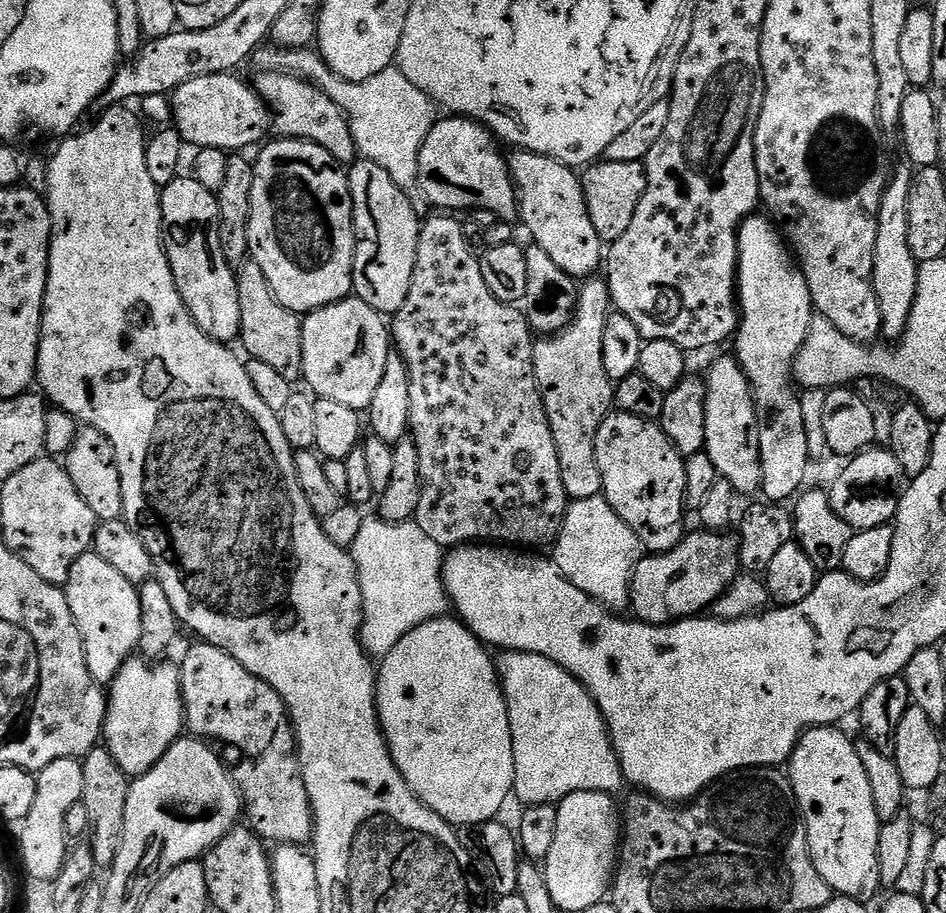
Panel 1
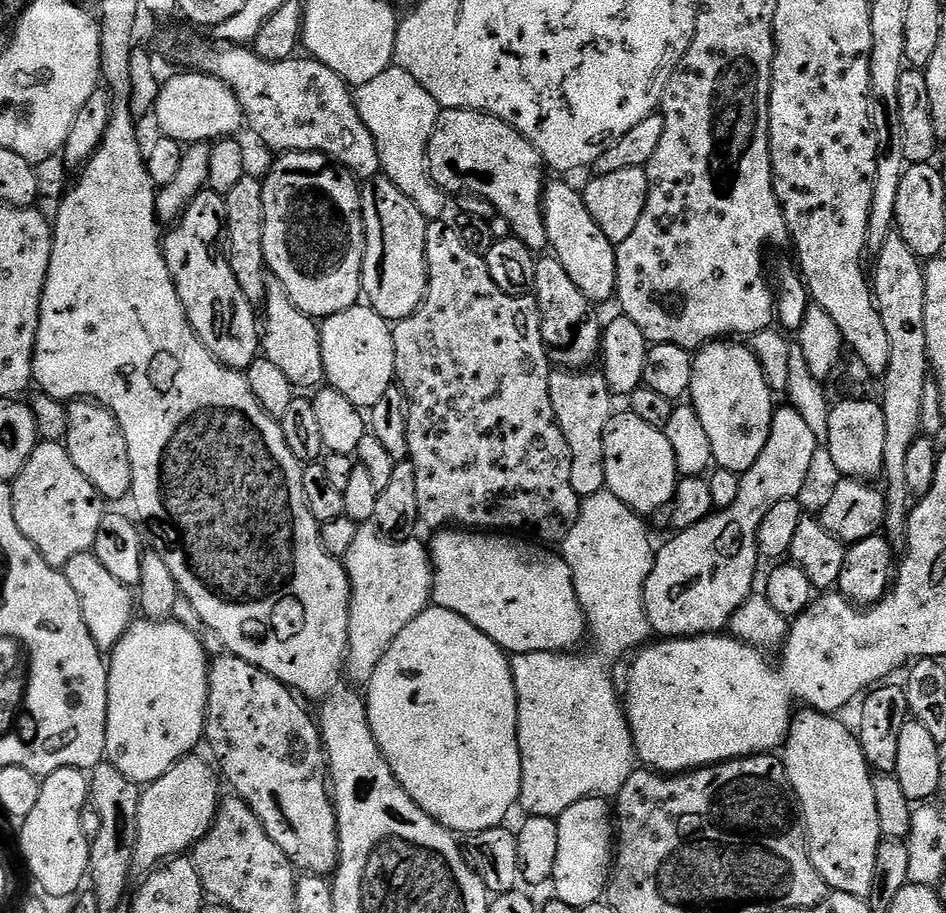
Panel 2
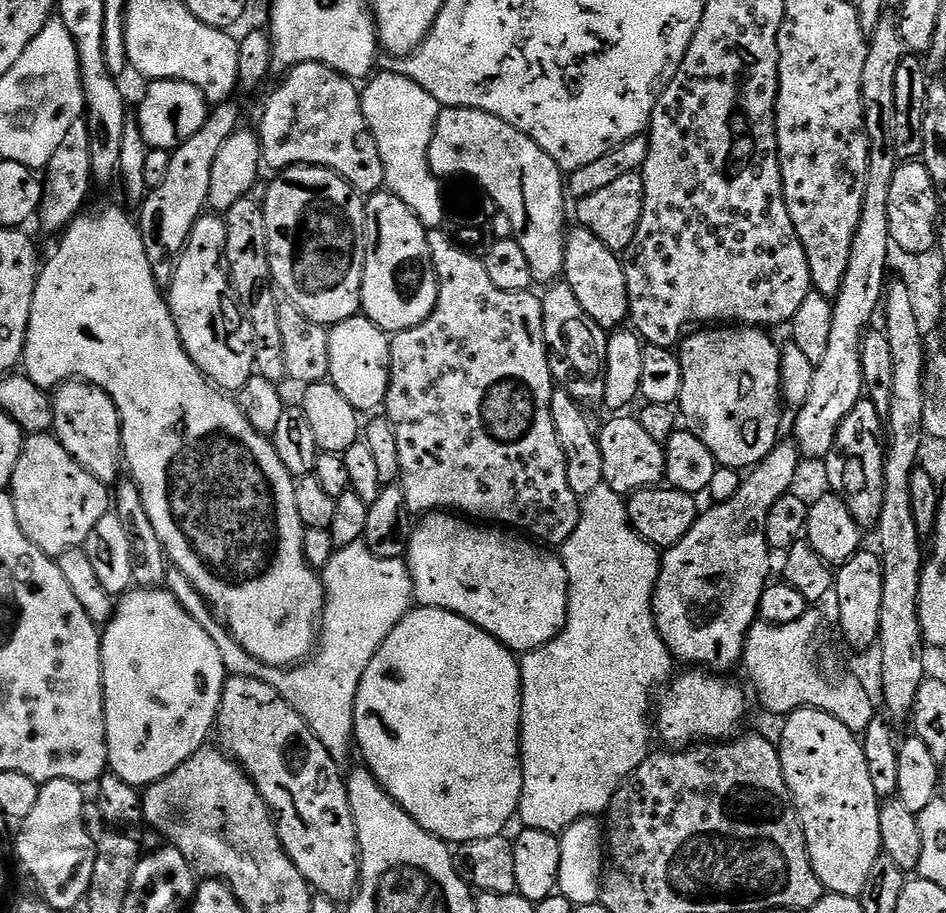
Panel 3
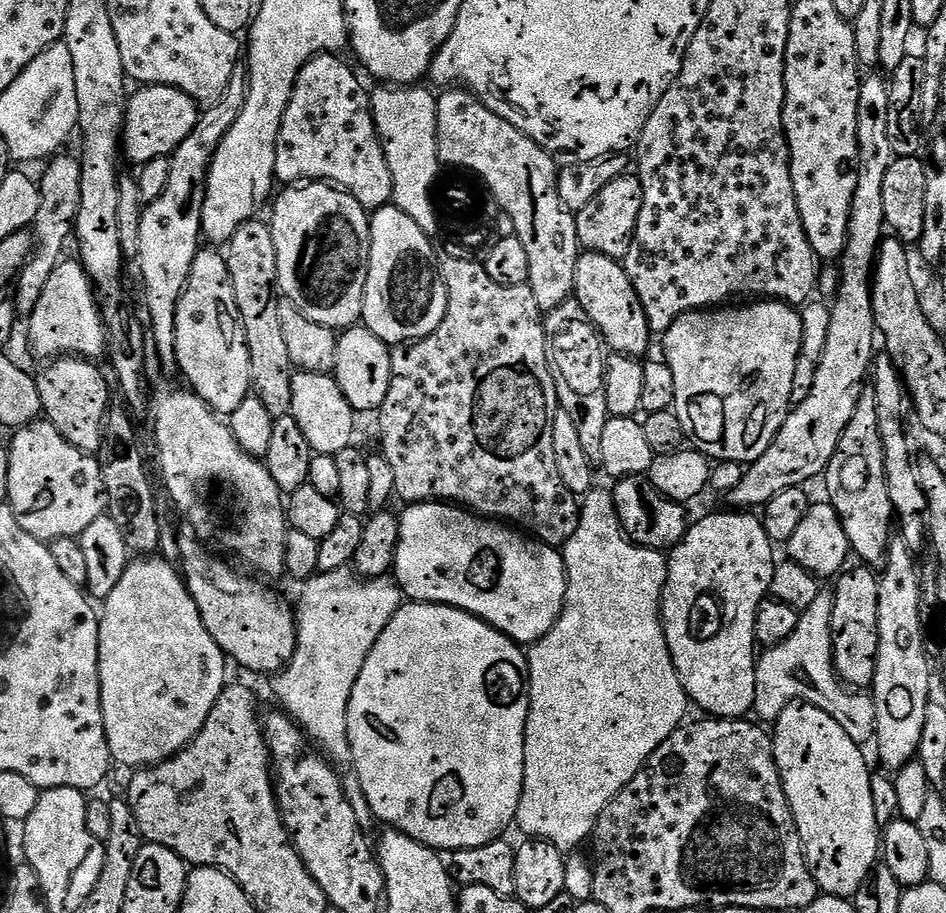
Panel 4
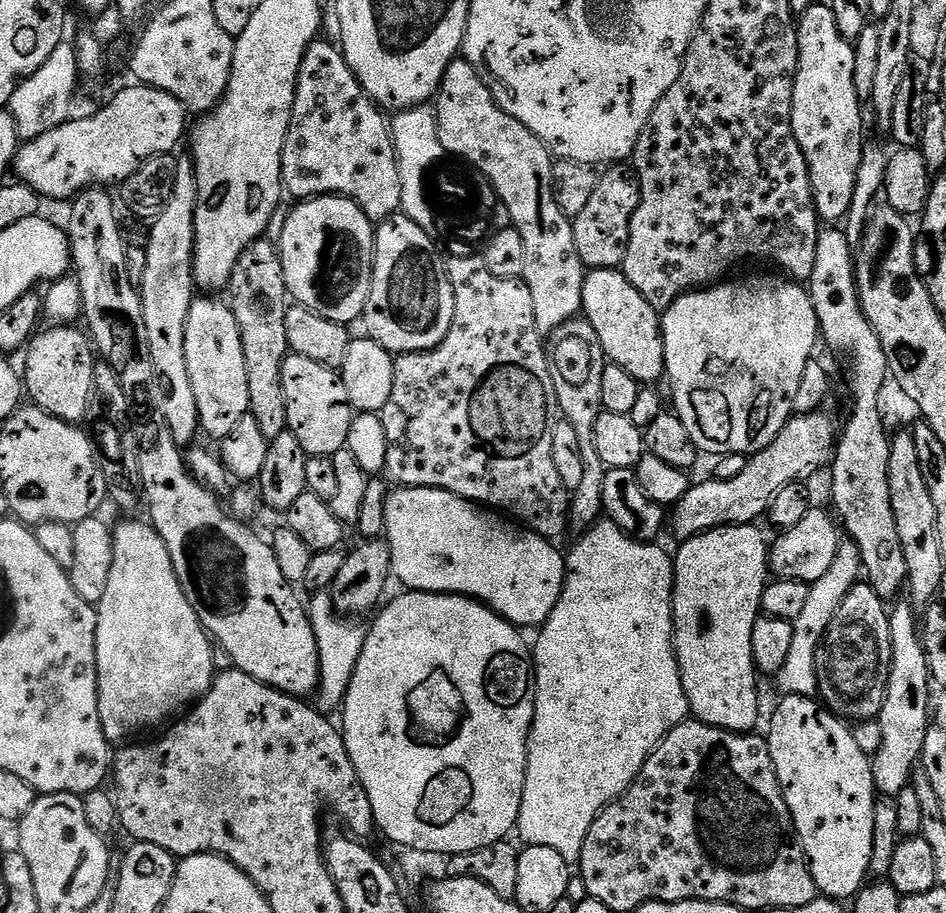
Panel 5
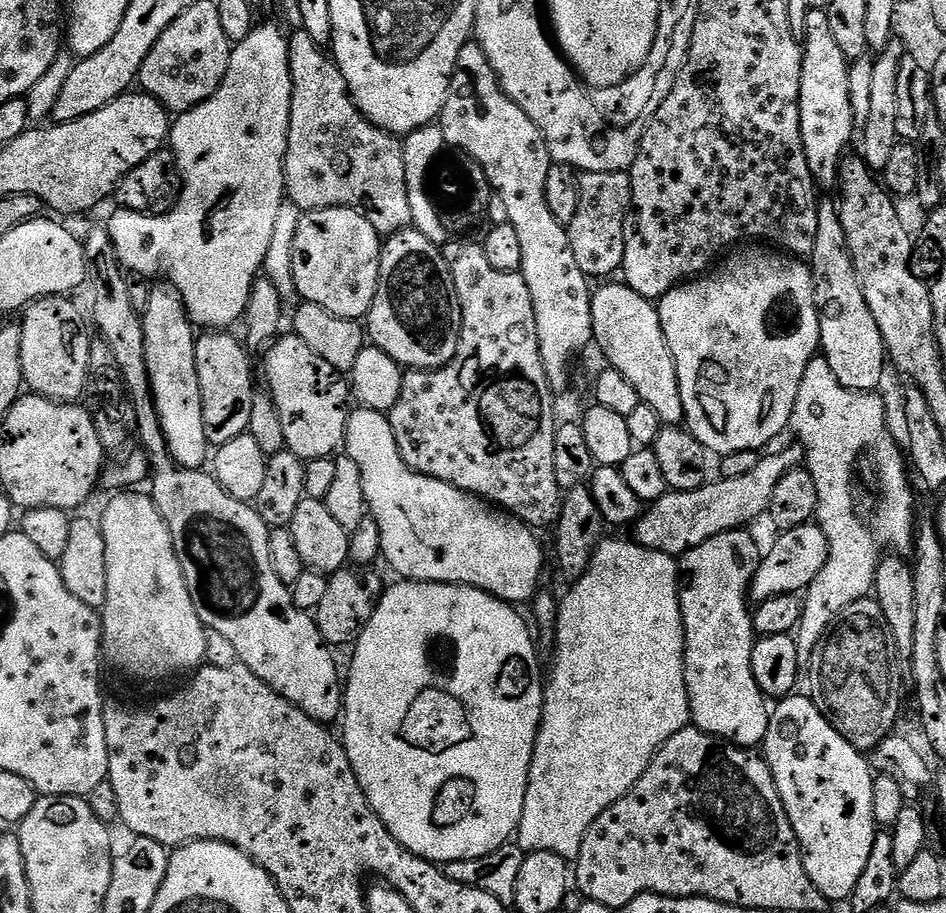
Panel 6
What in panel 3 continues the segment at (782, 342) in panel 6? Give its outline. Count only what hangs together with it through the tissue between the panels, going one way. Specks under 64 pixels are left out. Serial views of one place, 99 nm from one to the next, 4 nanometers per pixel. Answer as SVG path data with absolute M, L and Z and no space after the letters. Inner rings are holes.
M712 326L685 335L678 348L682 362L682 394L678 412L683 427L694 433L706 450L716 455L717 465L725 468L751 469L771 454L778 443L780 400L782 404L780 348L768 336L771 335L765 329L755 326Z

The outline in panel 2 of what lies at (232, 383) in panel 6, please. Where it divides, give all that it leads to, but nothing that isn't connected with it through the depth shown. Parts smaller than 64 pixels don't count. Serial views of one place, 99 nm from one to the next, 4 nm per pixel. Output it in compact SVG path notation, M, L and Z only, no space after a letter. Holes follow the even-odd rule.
M201 190L179 220L169 227L172 229L163 237L162 247L184 314L202 346L217 363L246 370L258 359L262 332L258 327L257 311L255 314L253 303L242 294L222 247L225 214L224 196Z

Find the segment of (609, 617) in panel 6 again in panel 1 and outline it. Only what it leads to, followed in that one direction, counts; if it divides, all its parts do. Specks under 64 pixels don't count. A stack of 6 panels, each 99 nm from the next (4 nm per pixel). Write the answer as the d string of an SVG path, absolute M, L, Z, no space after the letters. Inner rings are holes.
M603 495L594 498L571 501L567 514L564 516L563 528L556 541L552 554L555 566L572 585L586 593L593 600L614 610L620 610L629 603L633 570L642 558L640 538L634 534L615 510L608 505ZM501 651L495 657L494 663L496 666L496 675L500 678L500 687L504 689L504 697L508 703L510 734L512 735L512 745L514 746L514 782L512 786L515 799L520 799L522 802L521 805L551 804L555 806L572 792L606 792L616 794L616 791L620 787L625 787L626 781L620 769L620 763L616 757L616 752L612 749L612 740L608 737L608 727L600 716L600 711L594 702L594 698L566 669L558 667L554 662L550 662L546 658L536 656L533 652Z

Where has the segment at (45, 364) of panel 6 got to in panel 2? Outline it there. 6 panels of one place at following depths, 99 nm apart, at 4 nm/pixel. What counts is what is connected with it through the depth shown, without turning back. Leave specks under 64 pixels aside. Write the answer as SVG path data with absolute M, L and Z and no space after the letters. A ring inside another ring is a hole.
M87 398L73 400L67 405L68 425L63 443L70 454L70 462L82 470L82 474L105 501L120 500L132 490L130 458L126 450L124 432L118 426L114 414Z

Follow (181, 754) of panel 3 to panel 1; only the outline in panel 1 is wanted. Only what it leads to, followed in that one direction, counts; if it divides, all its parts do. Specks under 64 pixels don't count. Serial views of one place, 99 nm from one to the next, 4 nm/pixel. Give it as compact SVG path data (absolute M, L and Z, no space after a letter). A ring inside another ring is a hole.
M143 658L128 660L112 680L106 696L108 712L104 716L102 740L114 762L130 778L151 770L172 743L181 739L186 728L180 670L175 663L168 663L152 663Z

